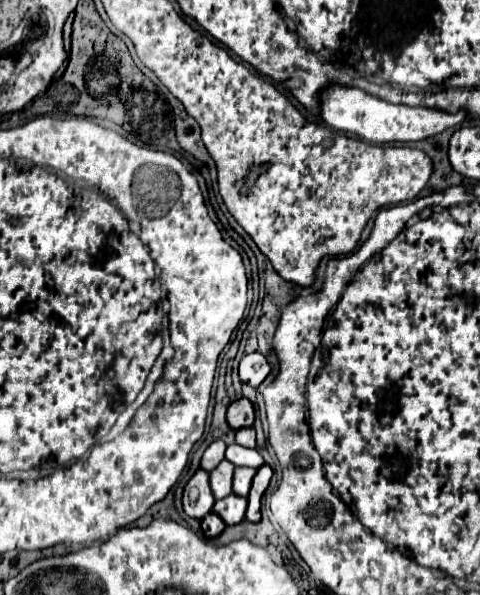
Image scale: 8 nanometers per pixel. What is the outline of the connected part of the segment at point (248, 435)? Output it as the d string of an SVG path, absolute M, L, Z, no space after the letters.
M243 427L237 431L237 443L243 447L255 447L255 429Z

